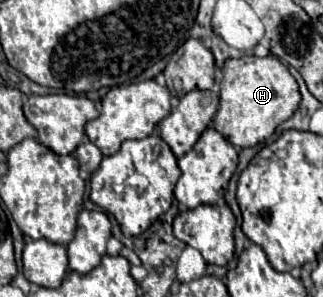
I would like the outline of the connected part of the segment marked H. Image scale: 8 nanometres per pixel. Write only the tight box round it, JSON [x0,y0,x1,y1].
[213,58,299,148]

